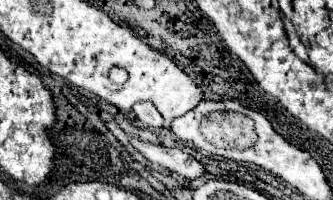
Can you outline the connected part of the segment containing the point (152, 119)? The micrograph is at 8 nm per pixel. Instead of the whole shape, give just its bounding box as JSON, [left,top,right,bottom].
[132,103,162,129]

